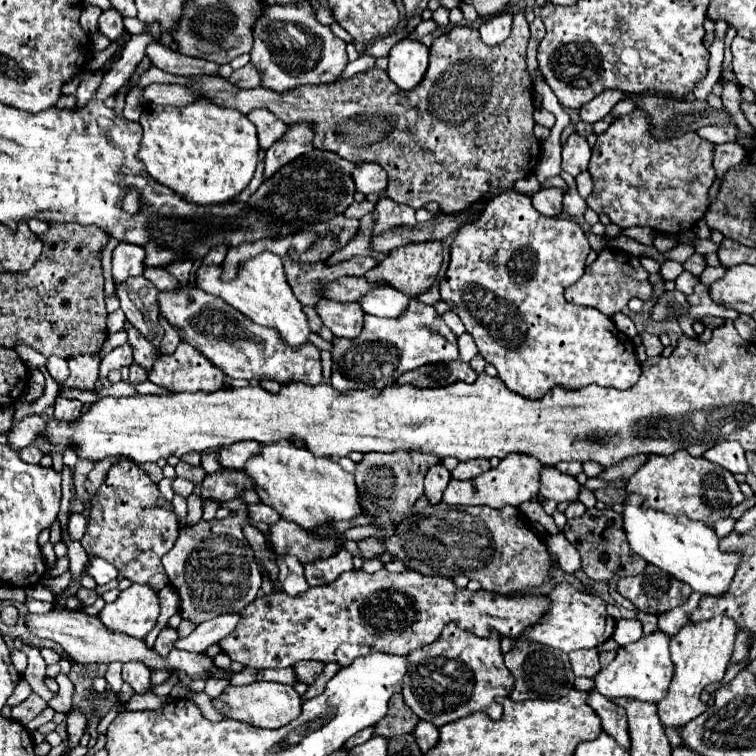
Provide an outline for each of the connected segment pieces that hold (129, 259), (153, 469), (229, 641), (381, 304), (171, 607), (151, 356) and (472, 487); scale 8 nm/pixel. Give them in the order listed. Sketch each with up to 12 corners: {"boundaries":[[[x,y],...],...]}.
{"boundaries":[[[118,243],[112,253],[120,285],[146,271],[144,247]],[[156,463],[138,465],[154,481],[162,481],[162,469]],[[348,571],[258,595],[220,647],[246,667],[406,655],[448,623],[518,639],[548,595]],[[394,287],[360,299],[364,313],[400,317],[410,297]],[[170,584],[158,595],[160,615],[145,637],[153,646],[169,618],[179,611],[180,599]],[[128,321],[128,343],[134,361],[152,371],[160,351],[148,343]],[[510,453],[496,469],[450,479],[448,505],[518,507],[538,495],[544,465]]]}

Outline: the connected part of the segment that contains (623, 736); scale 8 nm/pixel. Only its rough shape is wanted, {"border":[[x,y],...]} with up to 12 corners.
{"border":[[590,691],[588,703],[604,731],[630,751],[624,709]]}

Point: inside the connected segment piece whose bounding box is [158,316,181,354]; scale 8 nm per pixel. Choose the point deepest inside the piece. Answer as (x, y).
(171, 339)

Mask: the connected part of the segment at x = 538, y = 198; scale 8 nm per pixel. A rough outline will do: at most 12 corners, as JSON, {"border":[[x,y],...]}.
{"border":[[540,189],[532,205],[546,217],[562,215],[564,189]]}

